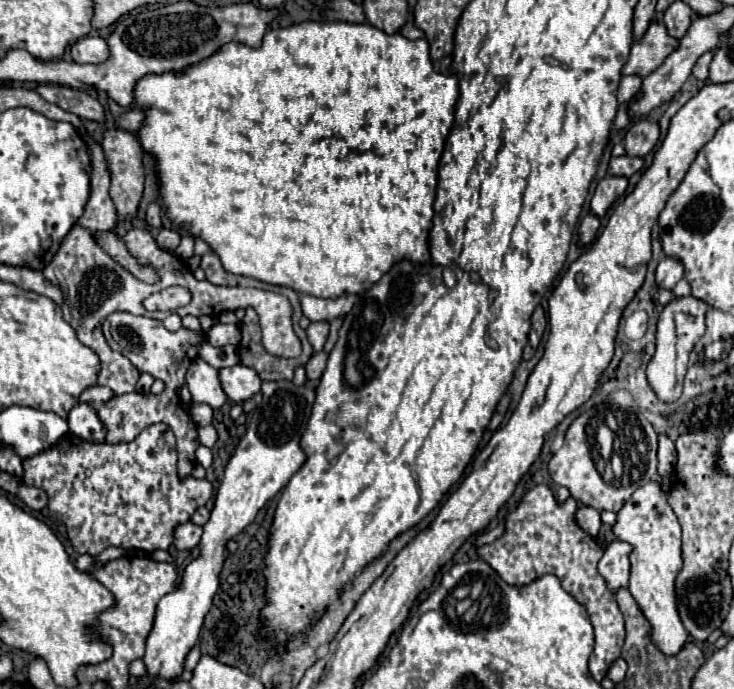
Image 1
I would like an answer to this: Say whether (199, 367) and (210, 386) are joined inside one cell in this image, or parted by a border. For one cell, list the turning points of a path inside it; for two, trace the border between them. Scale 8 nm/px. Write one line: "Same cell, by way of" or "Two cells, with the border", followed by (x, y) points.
Same cell, by way of (210, 384)

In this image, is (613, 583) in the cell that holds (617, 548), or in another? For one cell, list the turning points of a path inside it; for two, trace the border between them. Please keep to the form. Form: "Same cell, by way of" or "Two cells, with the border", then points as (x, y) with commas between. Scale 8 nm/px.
Same cell, by way of (616, 565)

